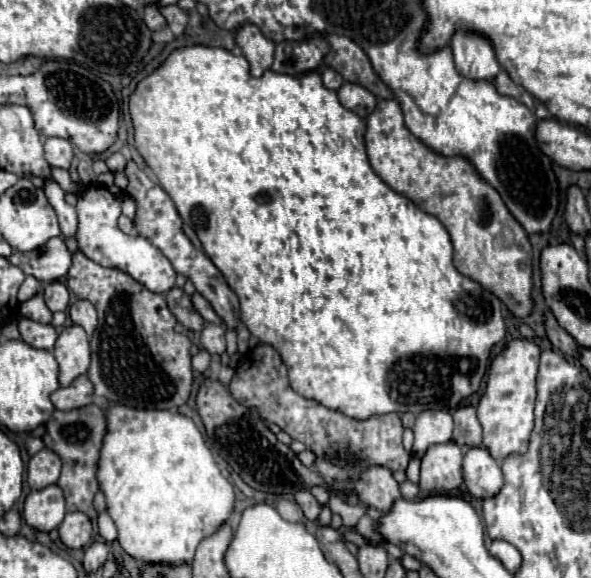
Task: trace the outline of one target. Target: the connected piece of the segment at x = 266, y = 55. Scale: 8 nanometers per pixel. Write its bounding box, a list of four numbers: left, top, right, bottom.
[236,26,276,78]

